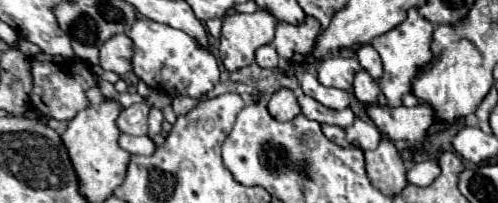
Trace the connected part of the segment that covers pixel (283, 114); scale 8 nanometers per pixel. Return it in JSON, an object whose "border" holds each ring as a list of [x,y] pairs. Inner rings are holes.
{"border":[[[279,89],[277,93],[273,93],[267,103],[267,109],[279,121],[291,121],[295,115],[301,113],[297,97],[291,89]]]}

